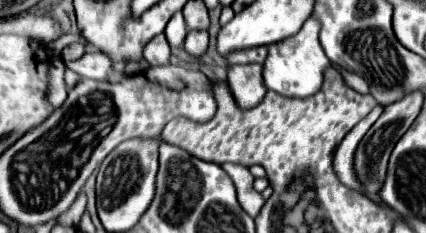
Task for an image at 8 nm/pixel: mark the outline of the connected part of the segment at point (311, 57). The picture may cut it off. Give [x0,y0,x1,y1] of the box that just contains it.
[264,18,332,98]

